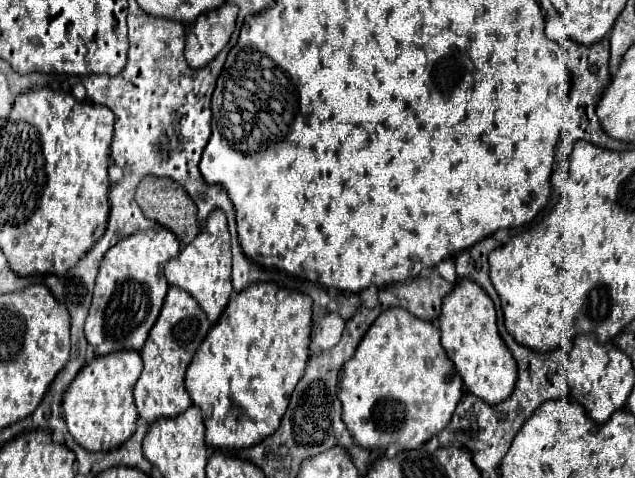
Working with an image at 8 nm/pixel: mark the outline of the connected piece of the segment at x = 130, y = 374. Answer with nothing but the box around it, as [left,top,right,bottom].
[63,351,143,451]

